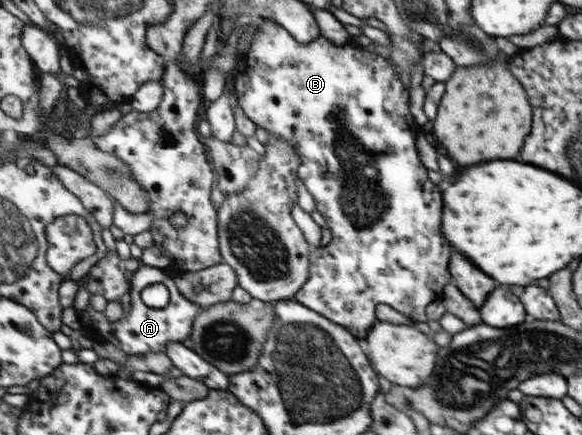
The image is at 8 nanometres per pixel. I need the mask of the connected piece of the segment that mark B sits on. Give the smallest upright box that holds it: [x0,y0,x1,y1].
[233,18,451,340]

